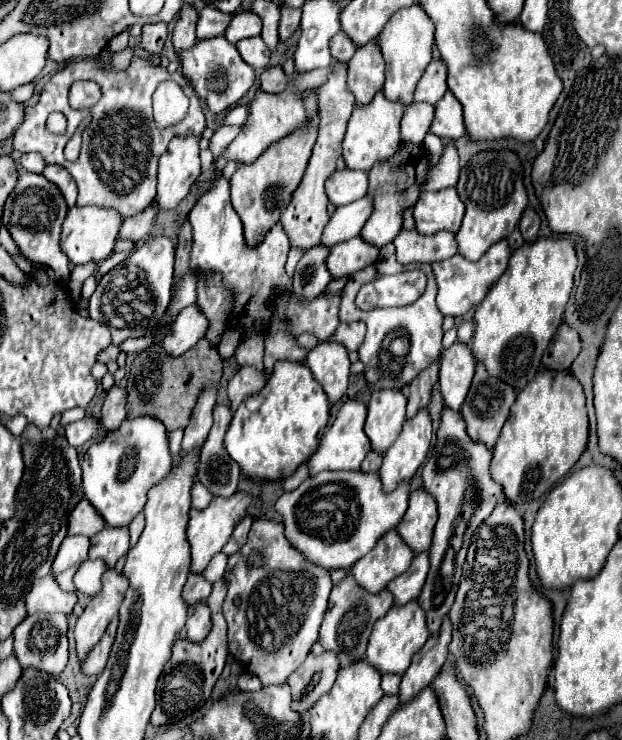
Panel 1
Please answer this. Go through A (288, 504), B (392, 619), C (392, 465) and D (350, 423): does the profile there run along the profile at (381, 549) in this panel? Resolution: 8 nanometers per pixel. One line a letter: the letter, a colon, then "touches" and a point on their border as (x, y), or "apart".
A: touches (371, 549)
B: apart
C: apart
D: apart

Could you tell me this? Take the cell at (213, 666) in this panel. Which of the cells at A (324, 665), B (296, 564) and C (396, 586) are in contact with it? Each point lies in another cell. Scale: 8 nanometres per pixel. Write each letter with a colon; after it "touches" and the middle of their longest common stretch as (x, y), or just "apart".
A: apart
B: touches (224, 616)
C: apart

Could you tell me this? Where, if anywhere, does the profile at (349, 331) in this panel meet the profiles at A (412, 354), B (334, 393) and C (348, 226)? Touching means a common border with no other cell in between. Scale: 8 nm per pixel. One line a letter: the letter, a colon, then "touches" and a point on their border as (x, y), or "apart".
A: touches (365, 331)
B: touches (341, 344)
C: apart

